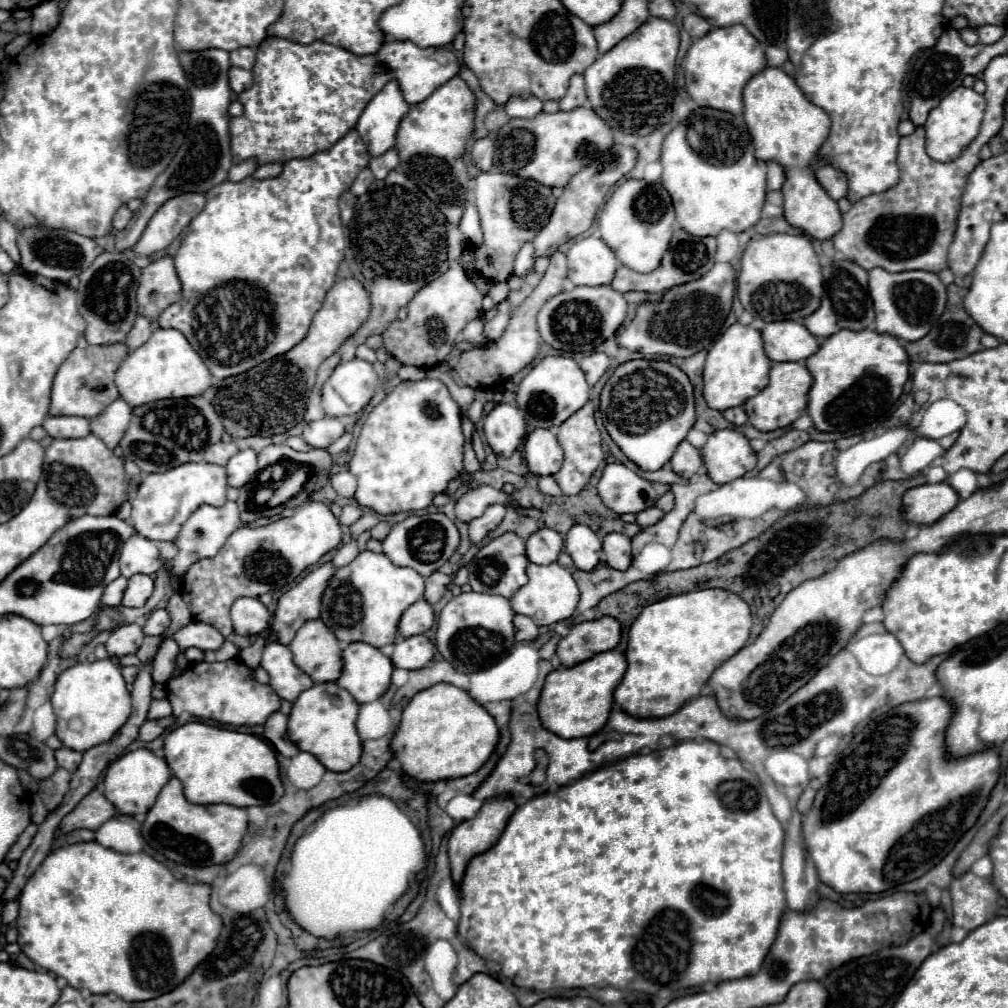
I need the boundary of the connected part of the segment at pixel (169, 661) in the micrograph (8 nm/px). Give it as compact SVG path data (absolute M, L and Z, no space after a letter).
M164 637L154 659L152 659L152 679L156 683L166 683L176 667L178 657L178 643L172 637Z

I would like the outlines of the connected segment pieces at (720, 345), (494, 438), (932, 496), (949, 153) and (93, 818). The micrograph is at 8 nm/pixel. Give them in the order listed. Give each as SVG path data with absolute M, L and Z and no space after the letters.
M734 323L708 351L704 365L704 399L708 407L726 411L730 407L744 405L746 399L758 395L768 385L768 371L772 361L764 355L762 333L752 325Z
M498 403L484 417L484 435L496 455L510 457L526 437L526 423L520 409L510 403Z
M926 483L904 493L904 515L918 525L930 525L958 505L958 493L948 483Z
M964 85L956 87L952 93L948 93L938 107L934 107L928 115L928 121L924 123L926 129L926 153L934 159L934 161L954 161L962 155L962 151L968 147L968 143L972 143L972 139L978 135L982 117L984 117L984 109L986 109L986 101L980 93L976 93L974 89L968 89Z
M92 789L76 807L74 811L70 811L62 823L60 823L60 831L68 833L72 829L90 829L96 831L102 823L106 823L106 807L108 807L108 819L112 819L116 815L116 809L112 807L112 803L106 805L106 797L98 791Z

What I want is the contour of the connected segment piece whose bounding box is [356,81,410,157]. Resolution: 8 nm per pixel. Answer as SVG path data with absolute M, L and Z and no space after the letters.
M396 81L386 83L384 89L362 111L356 131L362 135L370 155L382 155L396 145L396 131L402 117L408 113L408 103L402 97Z

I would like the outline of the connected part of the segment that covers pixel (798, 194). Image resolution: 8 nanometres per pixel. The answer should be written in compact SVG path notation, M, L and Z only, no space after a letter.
M766 67L744 87L744 121L752 133L756 159L776 161L784 167L786 181L782 185L782 197L786 221L814 239L830 239L842 227L842 213L824 187L816 183L812 169L818 149L830 133L830 117L826 111L812 105L796 81L782 69Z

